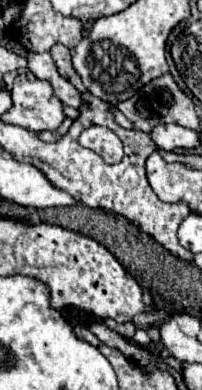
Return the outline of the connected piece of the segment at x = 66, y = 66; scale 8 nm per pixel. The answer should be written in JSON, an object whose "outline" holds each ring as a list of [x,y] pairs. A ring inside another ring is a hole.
{"outline":[[[57,43],[57,45],[53,45],[53,49],[51,49],[49,53],[51,53],[51,57],[53,57],[53,61],[55,61],[57,69],[59,69],[59,73],[61,73],[63,77],[67,77],[81,93],[85,93],[85,85],[81,83],[81,77],[77,75],[77,71],[73,71],[71,51],[69,51],[65,45]]]}

